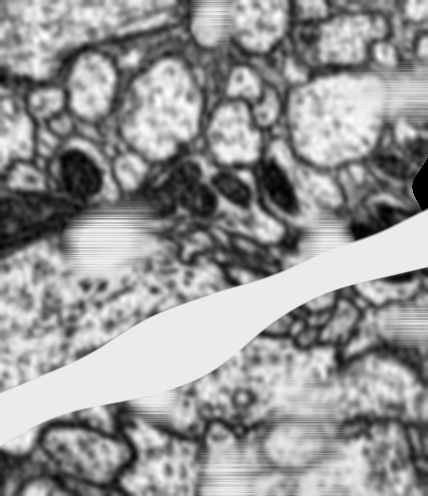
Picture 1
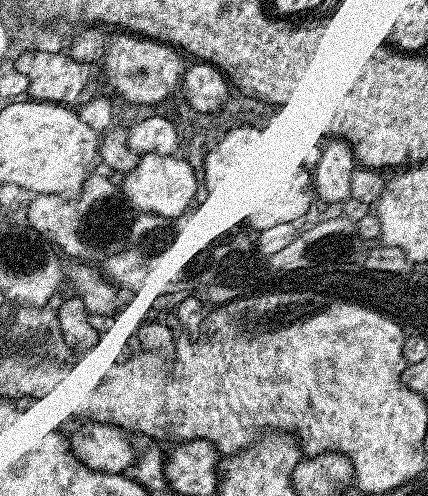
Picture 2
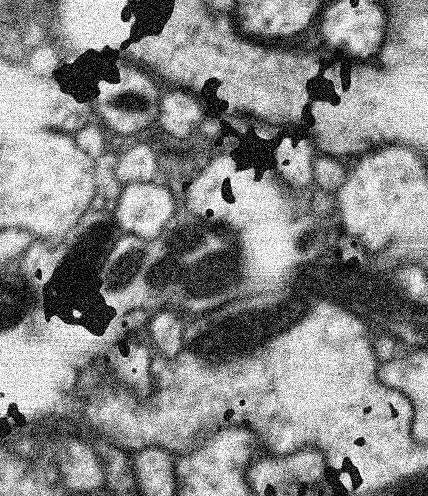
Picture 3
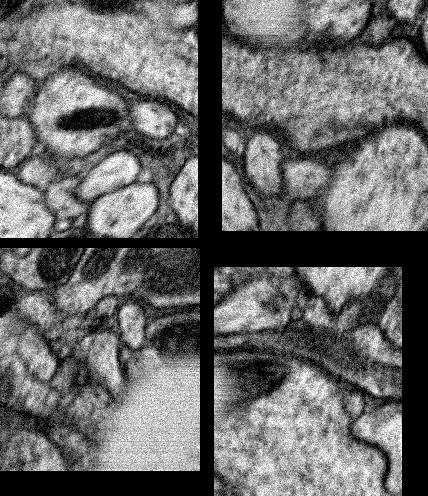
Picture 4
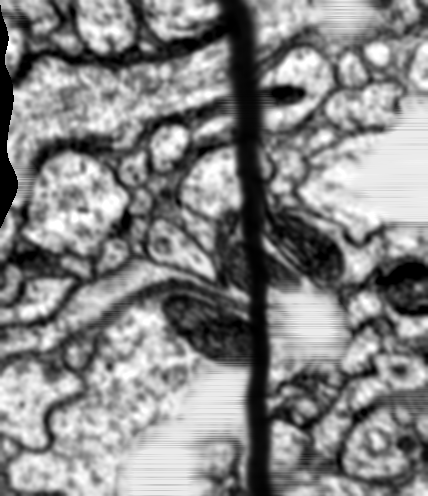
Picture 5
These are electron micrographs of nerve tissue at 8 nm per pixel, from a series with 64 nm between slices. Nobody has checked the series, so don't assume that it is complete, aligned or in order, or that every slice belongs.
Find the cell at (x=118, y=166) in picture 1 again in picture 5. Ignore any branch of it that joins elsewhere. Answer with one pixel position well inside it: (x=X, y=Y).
(x=205, y=233)

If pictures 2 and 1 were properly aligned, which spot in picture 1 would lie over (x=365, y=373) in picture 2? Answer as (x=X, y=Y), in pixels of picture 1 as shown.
(x=19, y=310)

